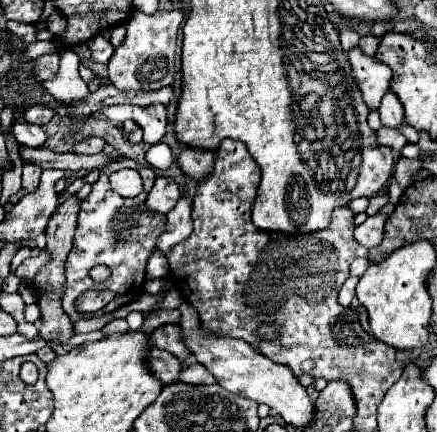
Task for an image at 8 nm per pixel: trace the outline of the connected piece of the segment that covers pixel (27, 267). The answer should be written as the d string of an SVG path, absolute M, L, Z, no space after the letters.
M42 250L38 256L30 256L28 260L24 260L18 268L16 268L16 276L28 282L34 282L38 270L42 270L46 264L50 262L50 252Z

